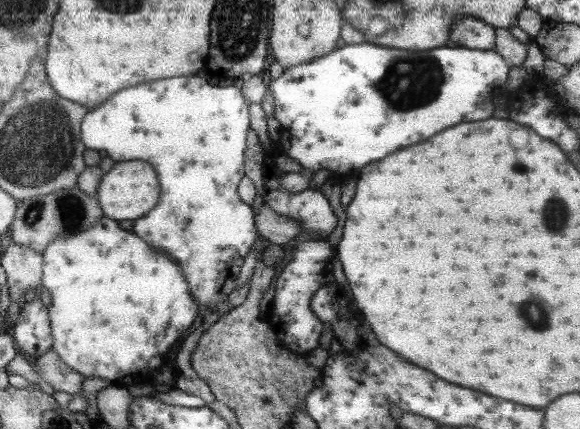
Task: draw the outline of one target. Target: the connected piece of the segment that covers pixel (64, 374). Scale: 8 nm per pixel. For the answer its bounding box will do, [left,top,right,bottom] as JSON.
[34,348,85,395]

